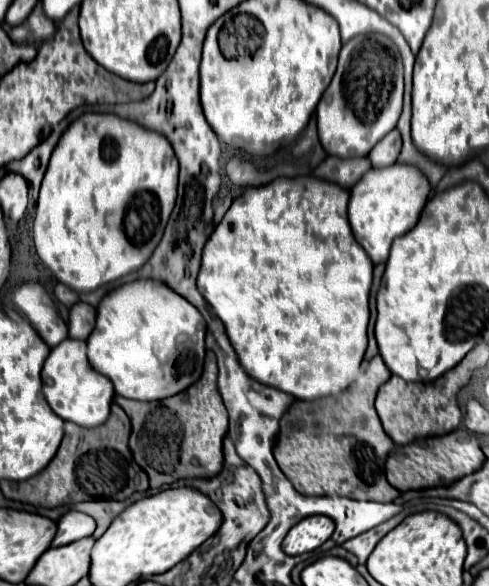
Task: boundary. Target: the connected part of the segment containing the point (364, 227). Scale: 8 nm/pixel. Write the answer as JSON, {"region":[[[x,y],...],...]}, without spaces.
{"region":[[[394,163],[380,169],[370,169],[360,183],[350,189],[348,217],[356,241],[364,247],[374,263],[386,263],[394,237],[410,231],[420,217],[422,207],[430,195],[430,183],[426,175],[412,165]]]}

